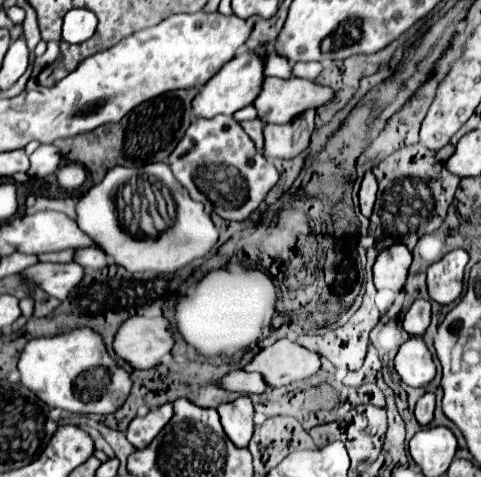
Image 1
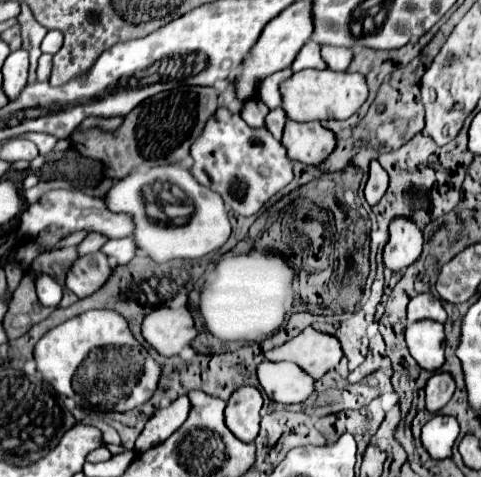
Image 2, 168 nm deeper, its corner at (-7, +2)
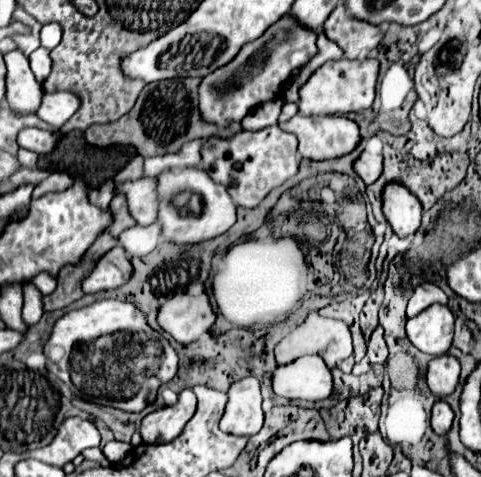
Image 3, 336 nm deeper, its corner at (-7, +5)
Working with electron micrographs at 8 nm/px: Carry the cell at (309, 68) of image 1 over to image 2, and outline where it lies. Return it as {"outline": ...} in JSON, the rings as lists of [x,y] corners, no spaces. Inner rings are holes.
{"outline":[[[321,47],[321,55],[333,71],[347,71],[353,61],[353,49],[347,47]]]}

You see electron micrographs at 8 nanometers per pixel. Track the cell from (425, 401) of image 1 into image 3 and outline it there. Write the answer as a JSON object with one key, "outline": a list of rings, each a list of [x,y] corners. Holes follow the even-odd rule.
{"outline":[[[439,356],[429,362],[427,370],[427,384],[433,396],[443,398],[453,394],[459,384],[459,362],[455,356]]]}

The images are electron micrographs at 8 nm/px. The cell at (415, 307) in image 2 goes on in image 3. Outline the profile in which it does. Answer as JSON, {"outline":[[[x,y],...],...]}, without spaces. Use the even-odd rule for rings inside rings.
{"outline":[[[423,282],[415,288],[409,306],[407,306],[407,318],[417,316],[419,312],[423,312],[425,308],[429,308],[431,304],[447,304],[447,296],[441,288],[437,288],[431,282]]]}

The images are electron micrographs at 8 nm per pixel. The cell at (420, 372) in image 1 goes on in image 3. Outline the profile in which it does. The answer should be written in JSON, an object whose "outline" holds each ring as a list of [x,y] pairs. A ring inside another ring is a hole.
{"outline":[[[433,304],[419,316],[407,320],[407,338],[411,344],[431,356],[443,356],[453,340],[453,314],[447,306]]]}

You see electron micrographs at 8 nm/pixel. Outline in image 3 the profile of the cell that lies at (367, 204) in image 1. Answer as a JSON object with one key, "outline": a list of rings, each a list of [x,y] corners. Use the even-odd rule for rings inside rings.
{"outline":[[[373,138],[367,142],[365,150],[355,162],[355,172],[361,176],[365,186],[371,186],[383,174],[383,154],[381,154],[379,138]]]}

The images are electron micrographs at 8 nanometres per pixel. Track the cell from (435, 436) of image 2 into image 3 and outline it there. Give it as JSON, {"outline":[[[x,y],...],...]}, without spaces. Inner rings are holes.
{"outline":[[[439,400],[433,406],[433,414],[431,414],[431,428],[435,434],[445,436],[451,430],[451,422],[453,422],[453,410],[449,408],[447,402]]]}

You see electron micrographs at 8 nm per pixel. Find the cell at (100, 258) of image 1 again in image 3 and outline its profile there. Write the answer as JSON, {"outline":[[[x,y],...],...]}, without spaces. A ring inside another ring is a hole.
{"outline":[[[151,224],[151,226],[133,226],[125,232],[119,234],[119,244],[121,248],[127,252],[127,256],[145,256],[149,254],[159,242],[161,242],[161,232],[159,232],[159,224]]]}

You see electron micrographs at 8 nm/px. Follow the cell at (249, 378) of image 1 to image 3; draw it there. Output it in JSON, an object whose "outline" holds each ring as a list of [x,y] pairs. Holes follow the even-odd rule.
{"outline":[[[301,356],[293,364],[273,370],[271,386],[277,396],[289,400],[325,400],[333,390],[331,372],[319,356]]]}

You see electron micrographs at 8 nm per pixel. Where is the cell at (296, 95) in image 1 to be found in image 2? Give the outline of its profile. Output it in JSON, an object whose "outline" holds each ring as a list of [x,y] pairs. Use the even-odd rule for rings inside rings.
{"outline":[[[305,69],[295,73],[289,81],[281,83],[283,109],[293,121],[325,121],[325,119],[347,119],[359,111],[369,95],[365,75],[331,69]]]}

